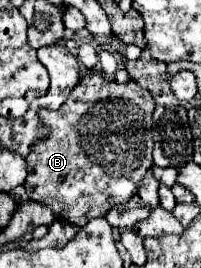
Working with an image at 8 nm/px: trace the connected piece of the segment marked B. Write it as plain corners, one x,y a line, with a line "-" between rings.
93,70
81,77
76,87
84,85
94,85
100,91
94,93
94,97
90,95
90,99
86,101
84,89
76,89
72,95
72,105
64,101
58,111
40,109
40,123
46,125
50,133
32,145
26,157
28,177
24,181
24,187
32,201
48,205
56,217
78,227
84,227
94,217
104,217
110,207
132,199
132,195
136,193
146,171
152,167
152,113
156,109
150,91
134,81
118,85
116,81
110,81
104,73

